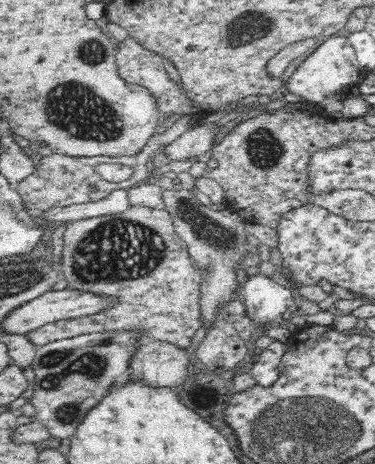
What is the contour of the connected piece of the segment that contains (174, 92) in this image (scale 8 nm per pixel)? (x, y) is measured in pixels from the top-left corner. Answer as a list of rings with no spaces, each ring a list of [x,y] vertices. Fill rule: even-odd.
[[[127,37],[119,42],[118,51],[115,53],[119,77],[125,80],[125,82],[138,84],[147,88],[150,94],[155,97],[156,106],[163,116],[173,113],[194,116],[193,105],[186,99],[181,86],[173,82],[165,71],[166,64],[164,64],[163,58],[145,50],[131,37]]]

